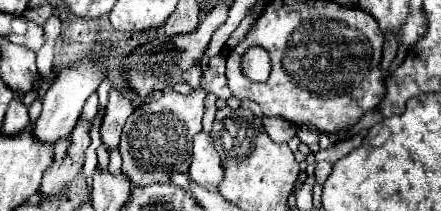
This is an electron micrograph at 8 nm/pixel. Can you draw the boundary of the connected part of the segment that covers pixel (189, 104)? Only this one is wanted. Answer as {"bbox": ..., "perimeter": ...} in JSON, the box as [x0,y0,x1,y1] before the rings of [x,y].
{"bbox":[120,86,206,186],"perimeter":[[[202,86],[192,88],[192,92],[188,96],[178,94],[178,92],[166,92],[164,96],[138,106],[132,116],[126,120],[122,136],[120,136],[120,156],[124,160],[122,172],[124,176],[128,176],[132,186],[148,186],[148,184],[168,184],[170,176],[174,172],[188,172],[190,162],[192,162],[192,138],[202,130],[202,114],[204,114],[204,98],[206,92]]]}

